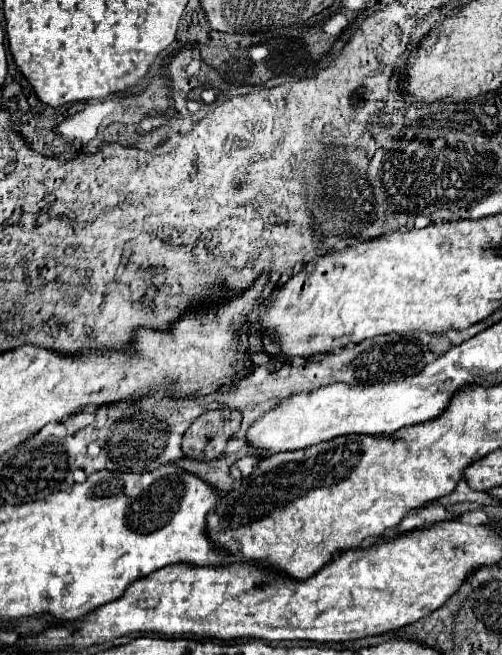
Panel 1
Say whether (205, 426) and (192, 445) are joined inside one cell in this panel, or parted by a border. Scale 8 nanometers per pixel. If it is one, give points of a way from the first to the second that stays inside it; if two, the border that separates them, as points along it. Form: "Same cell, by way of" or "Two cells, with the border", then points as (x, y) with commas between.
Same cell, by way of (197, 436)

